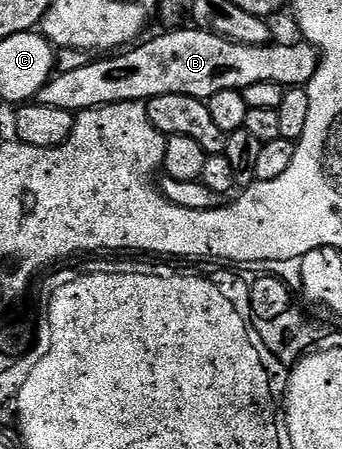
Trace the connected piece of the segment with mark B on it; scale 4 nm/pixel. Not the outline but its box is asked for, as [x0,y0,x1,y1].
[37,26,320,114]

